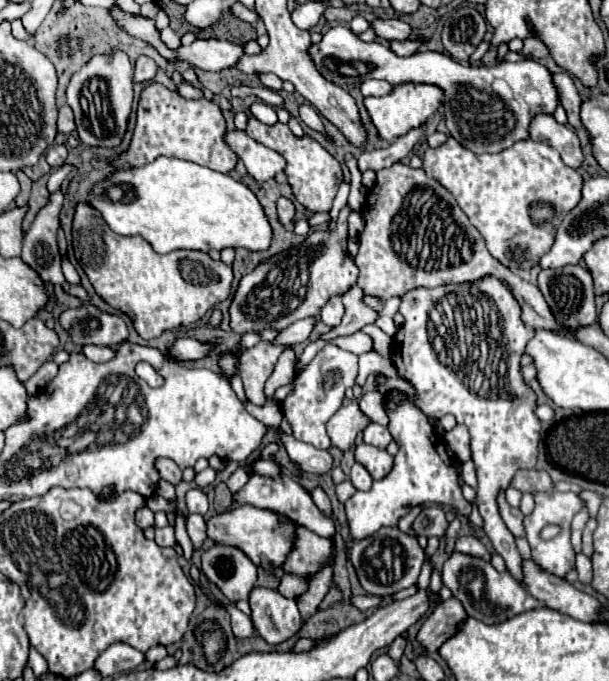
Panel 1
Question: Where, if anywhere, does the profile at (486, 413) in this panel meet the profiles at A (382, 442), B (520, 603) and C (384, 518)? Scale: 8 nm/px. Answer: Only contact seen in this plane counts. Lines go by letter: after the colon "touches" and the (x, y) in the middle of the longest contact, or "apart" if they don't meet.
A: apart
B: touches (513, 576)
C: touches (419, 407)

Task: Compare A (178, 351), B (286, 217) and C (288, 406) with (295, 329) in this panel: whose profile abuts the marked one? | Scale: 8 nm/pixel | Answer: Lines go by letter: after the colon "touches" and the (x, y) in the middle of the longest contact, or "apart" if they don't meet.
A: apart
B: apart
C: apart

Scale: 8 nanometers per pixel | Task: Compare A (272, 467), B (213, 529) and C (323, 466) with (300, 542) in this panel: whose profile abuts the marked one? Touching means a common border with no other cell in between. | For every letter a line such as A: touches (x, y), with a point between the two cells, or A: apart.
A: apart
B: touches (292, 534)
C: apart

